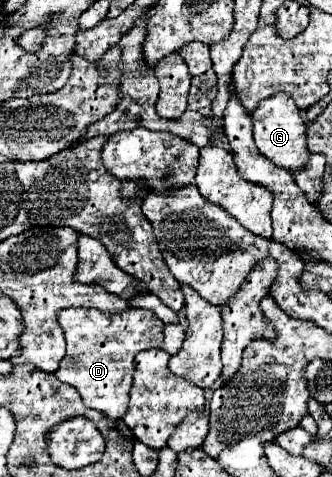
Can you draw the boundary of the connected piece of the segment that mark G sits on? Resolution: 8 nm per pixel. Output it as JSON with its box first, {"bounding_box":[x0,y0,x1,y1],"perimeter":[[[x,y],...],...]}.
{"bounding_box":[251,94,309,174],"perimeter":[[[275,94],[273,98],[267,98],[261,102],[261,106],[251,114],[253,118],[253,136],[259,152],[267,156],[277,166],[285,168],[287,172],[295,174],[297,170],[305,168],[309,162],[309,150],[307,150],[307,126],[301,118],[301,112],[297,110],[295,102],[285,94]]]}

